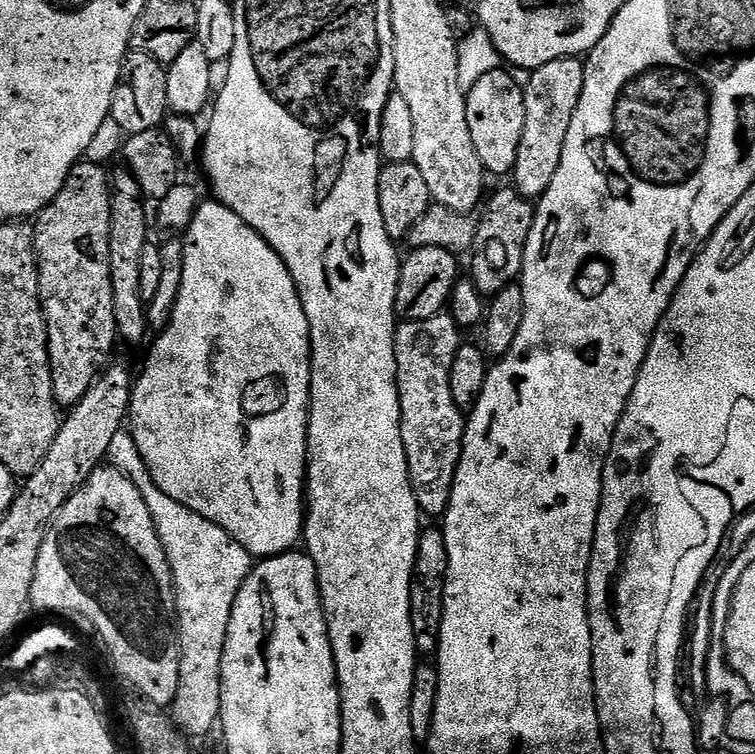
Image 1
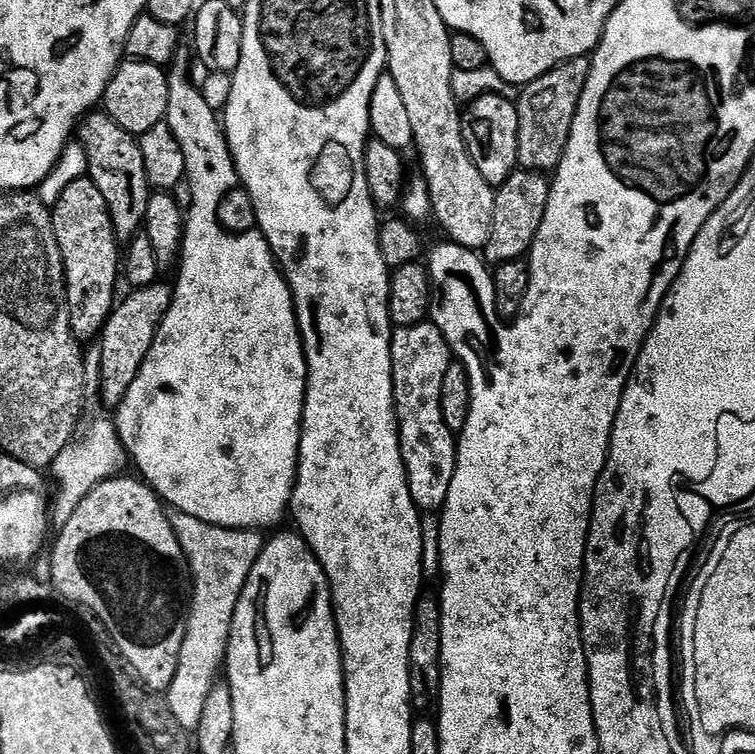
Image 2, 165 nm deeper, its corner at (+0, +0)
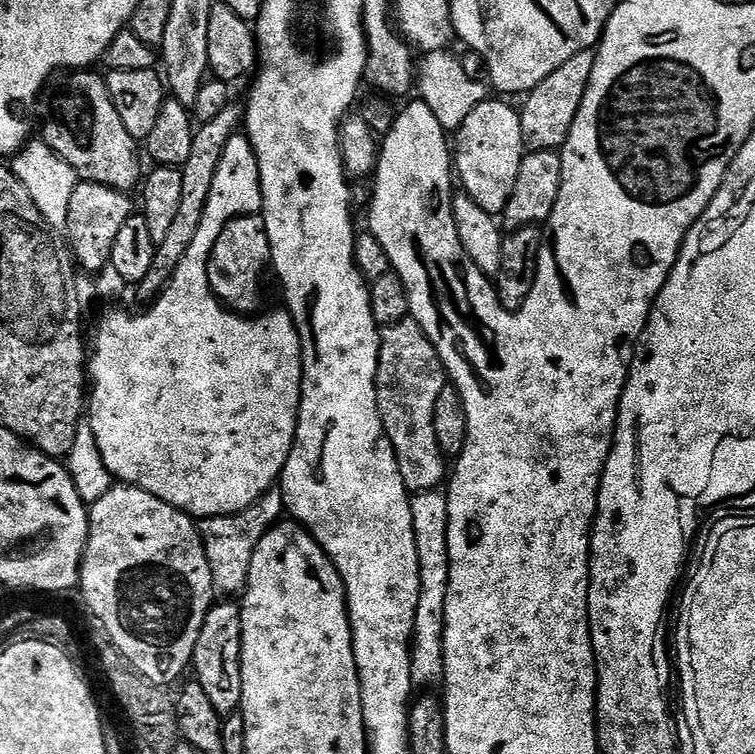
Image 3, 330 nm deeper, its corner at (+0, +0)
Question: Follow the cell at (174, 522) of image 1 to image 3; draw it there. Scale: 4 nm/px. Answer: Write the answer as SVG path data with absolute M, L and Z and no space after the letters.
M273 490L238 514L199 521L200 537L206 550L206 558L210 562L212 587L217 593L224 592L220 594L228 598L243 593L248 586L250 562L254 562L254 550L258 550L258 542L262 542L264 535L281 523L285 512L284 495L279 490Z

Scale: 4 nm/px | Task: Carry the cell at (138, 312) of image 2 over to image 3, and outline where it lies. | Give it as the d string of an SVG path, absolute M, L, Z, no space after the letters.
M230 102L220 114L199 125L194 142L190 145L190 154L179 168L182 174L182 199L178 205L178 215L174 217L165 240L156 246L150 274L135 285L134 292L138 299L147 302L158 299L172 281L172 275L178 270L182 258L186 258L186 250L190 250L190 242L194 242L198 234L198 226L202 226L202 214L206 210L206 202L210 202L210 190L214 187L214 174L218 174L218 162L222 162L222 150L226 150L226 142L230 142L232 135L241 127L244 114L245 109L241 105L239 108L236 102Z

